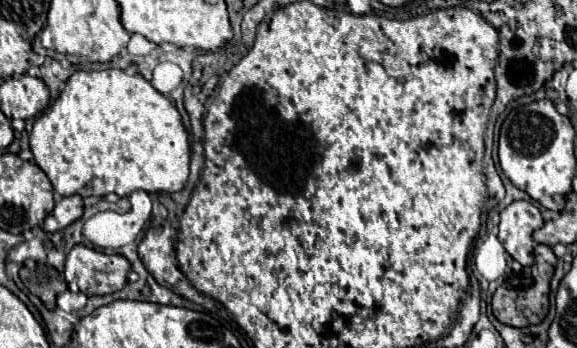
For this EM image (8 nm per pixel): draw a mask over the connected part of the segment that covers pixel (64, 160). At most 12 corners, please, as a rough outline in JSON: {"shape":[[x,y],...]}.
{"shape":[[75,71],[29,135],[59,195],[181,191],[189,135],[141,73]]}

